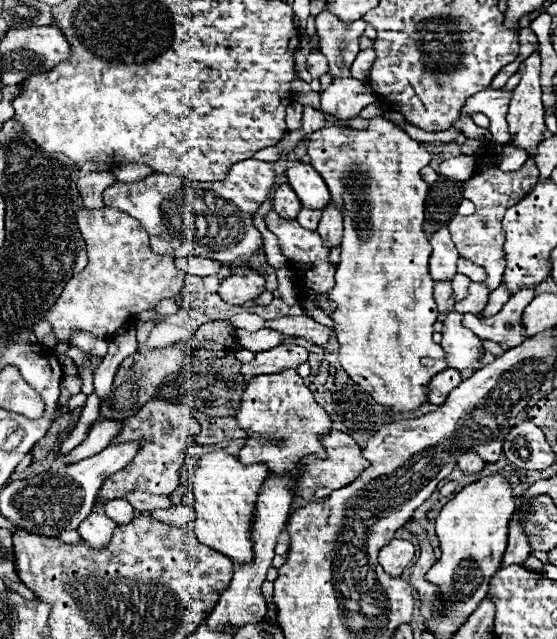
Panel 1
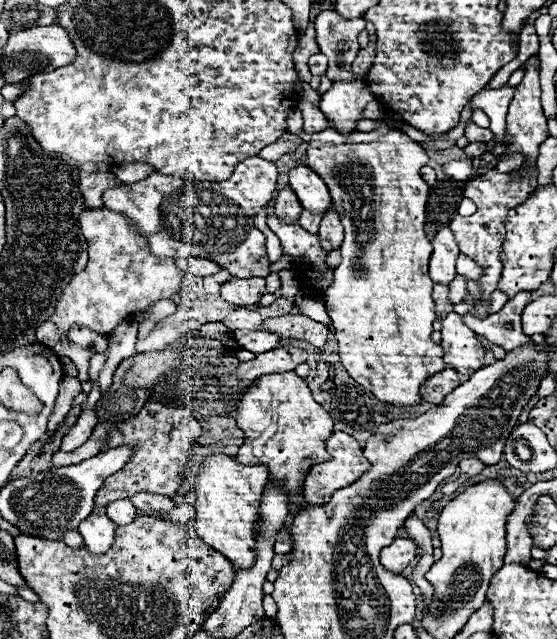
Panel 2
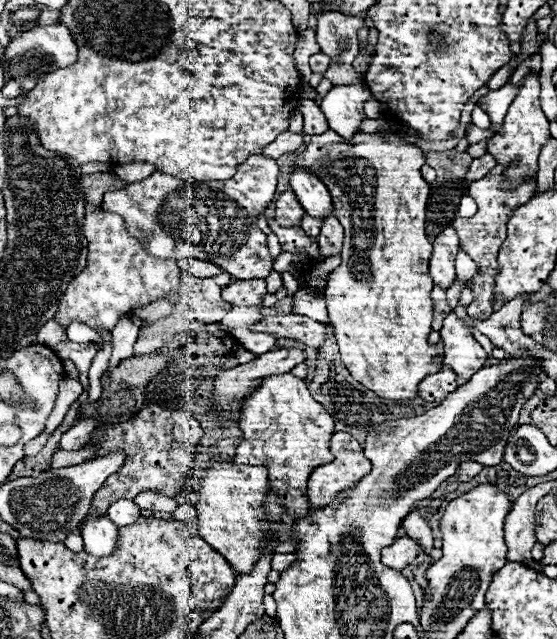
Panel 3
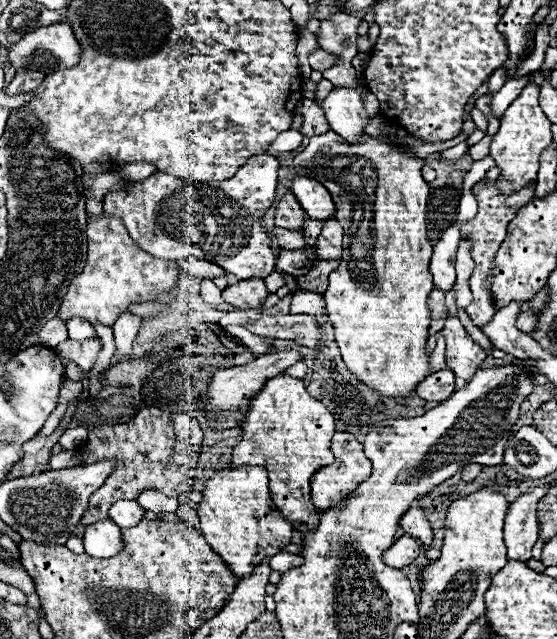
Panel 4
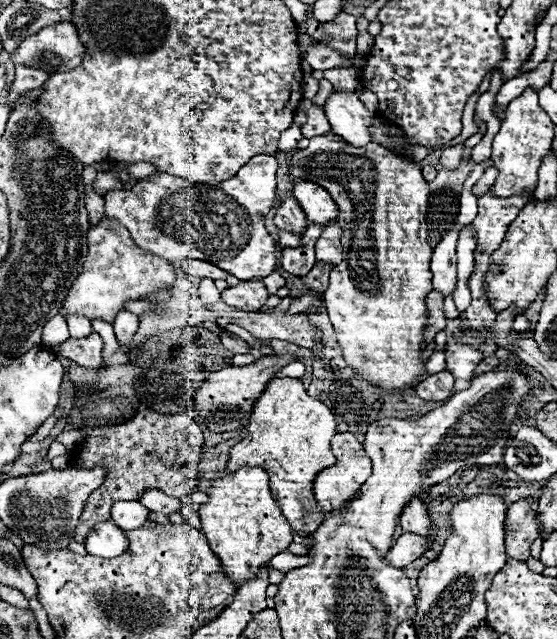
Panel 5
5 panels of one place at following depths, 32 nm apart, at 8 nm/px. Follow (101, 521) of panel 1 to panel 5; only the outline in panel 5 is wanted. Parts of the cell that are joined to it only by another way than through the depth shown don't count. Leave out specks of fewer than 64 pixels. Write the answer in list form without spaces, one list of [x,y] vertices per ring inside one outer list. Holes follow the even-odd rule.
[[[112,520],[96,524],[86,538],[86,550],[92,556],[116,558],[122,552],[126,552],[126,548],[128,548],[128,538]]]

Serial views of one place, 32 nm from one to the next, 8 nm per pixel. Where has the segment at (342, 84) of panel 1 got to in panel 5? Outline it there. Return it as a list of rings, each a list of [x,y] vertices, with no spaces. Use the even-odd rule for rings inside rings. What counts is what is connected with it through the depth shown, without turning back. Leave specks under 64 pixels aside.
[[[334,92],[326,100],[324,112],[332,124],[332,132],[340,136],[344,142],[352,146],[362,146],[372,142],[370,126],[374,124],[374,117],[354,92],[350,94]]]

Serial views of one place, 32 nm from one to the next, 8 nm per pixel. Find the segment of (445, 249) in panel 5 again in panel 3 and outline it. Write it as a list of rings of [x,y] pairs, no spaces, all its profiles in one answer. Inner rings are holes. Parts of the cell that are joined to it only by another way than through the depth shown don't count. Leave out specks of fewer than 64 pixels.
[[[446,228],[434,240],[434,252],[430,258],[430,276],[440,288],[450,288],[456,280],[454,260],[458,254],[458,234],[454,228]]]

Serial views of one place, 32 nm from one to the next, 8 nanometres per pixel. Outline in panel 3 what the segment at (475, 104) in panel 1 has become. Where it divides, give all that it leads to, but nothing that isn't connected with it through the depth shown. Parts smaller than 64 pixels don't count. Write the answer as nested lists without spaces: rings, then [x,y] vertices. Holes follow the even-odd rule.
[[[508,82],[500,90],[496,90],[496,92],[490,90],[488,94],[484,94],[480,98],[480,100],[484,100],[484,108],[486,108],[488,116],[490,116],[495,133],[500,132],[500,126],[502,126],[502,120],[506,116],[506,110],[508,110],[510,102],[516,98],[520,86],[522,86],[522,82],[518,82],[518,84]]]

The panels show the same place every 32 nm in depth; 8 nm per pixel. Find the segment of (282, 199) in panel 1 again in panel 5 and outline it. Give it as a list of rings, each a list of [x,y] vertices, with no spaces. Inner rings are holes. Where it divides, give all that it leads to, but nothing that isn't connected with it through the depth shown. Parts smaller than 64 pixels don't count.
[[[288,196],[278,206],[276,216],[274,216],[274,224],[276,224],[276,228],[286,230],[286,232],[296,232],[296,234],[304,234],[306,232],[308,220],[306,220],[306,214],[300,208],[298,200],[294,200],[294,196]]]

